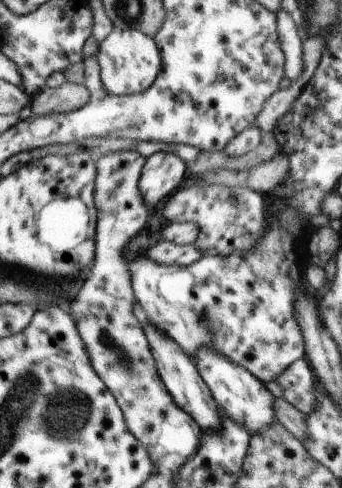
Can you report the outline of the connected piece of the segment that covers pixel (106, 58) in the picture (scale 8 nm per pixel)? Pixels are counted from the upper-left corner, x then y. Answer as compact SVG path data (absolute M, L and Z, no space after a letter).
M113 28L98 49L99 78L110 93L135 95L149 89L162 68L162 57L154 38L135 29Z

